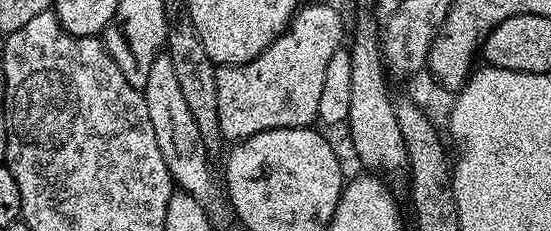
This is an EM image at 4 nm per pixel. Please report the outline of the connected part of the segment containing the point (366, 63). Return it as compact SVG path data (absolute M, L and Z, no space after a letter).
M365 16L357 24L357 29L352 29L351 40L353 44L349 48L351 58L351 110L347 121L349 136L353 139L353 152L357 160L362 164L364 171L369 174L376 174L386 181L393 182L406 175L409 167L409 155L403 142L403 134L399 134L399 122L395 119L394 101L389 100L389 88L385 85L386 69L383 67L382 43L379 41L379 24L376 24L371 17Z

